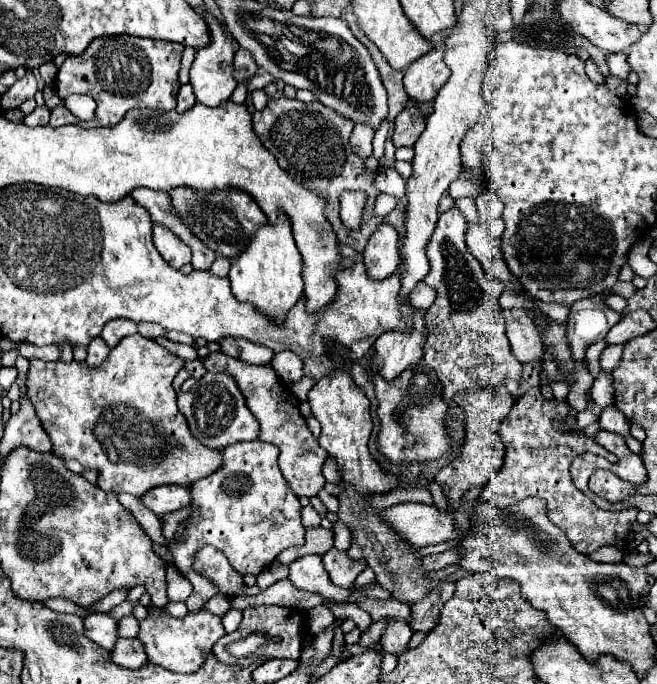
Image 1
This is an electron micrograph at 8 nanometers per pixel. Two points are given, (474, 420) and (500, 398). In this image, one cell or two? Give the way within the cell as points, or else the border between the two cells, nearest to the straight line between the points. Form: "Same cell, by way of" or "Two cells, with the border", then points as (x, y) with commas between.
Same cell, by way of (491, 409)

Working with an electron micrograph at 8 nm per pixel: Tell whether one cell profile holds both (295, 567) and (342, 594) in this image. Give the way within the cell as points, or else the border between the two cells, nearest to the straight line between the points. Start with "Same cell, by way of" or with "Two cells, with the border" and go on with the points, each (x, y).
Same cell, by way of (311, 583)

